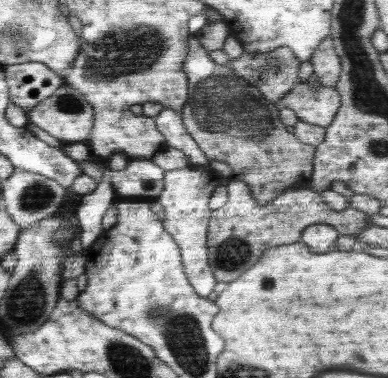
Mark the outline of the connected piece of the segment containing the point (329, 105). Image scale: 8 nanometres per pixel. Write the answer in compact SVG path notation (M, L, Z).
M298 82L275 105L278 110L290 108L300 121L327 127L340 108L341 98L334 87L322 85L314 89Z

